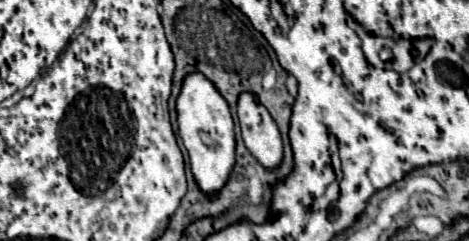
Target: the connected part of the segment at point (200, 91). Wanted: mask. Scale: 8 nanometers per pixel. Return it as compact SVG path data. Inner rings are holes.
M196 71L186 75L182 81L182 89L176 99L176 113L178 113L178 133L182 137L184 147L190 153L190 165L196 183L202 187L202 191L214 195L226 185L226 179L236 161L234 123L232 123L228 103L214 87L214 83Z

